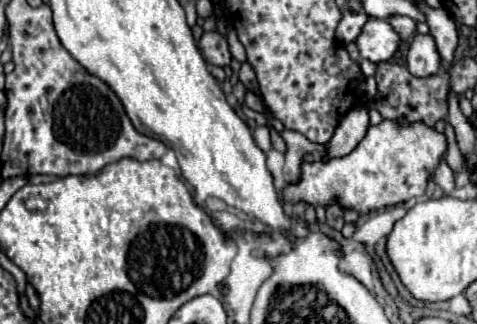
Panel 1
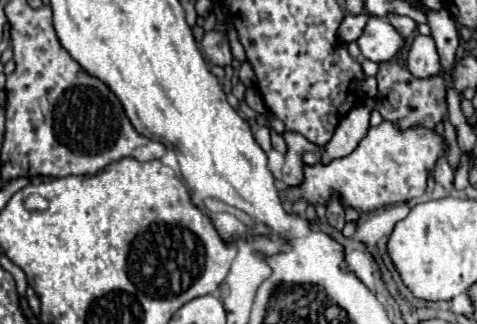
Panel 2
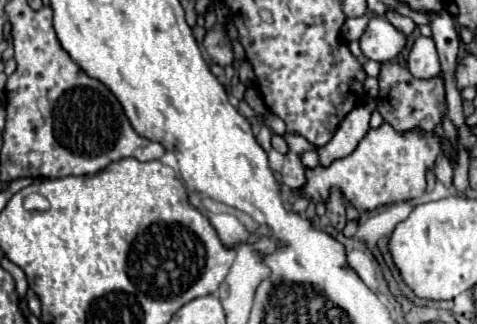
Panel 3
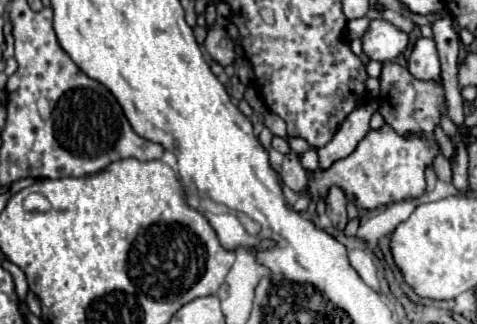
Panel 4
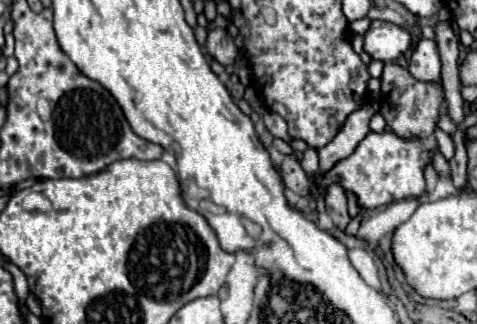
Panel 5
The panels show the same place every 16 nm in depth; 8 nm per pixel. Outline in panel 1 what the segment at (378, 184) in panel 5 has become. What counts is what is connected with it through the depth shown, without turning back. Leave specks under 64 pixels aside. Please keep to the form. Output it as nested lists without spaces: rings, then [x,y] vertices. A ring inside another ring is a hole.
[[[382,120],[378,126],[370,126],[362,142],[342,158],[334,158],[328,164],[316,160],[314,164],[302,162],[302,180],[284,188],[286,202],[304,200],[312,206],[328,206],[334,196],[342,208],[352,208],[358,214],[366,214],[384,206],[414,202],[424,196],[426,182],[432,176],[440,156],[446,152],[446,138],[434,128],[424,124],[398,126],[398,122]]]

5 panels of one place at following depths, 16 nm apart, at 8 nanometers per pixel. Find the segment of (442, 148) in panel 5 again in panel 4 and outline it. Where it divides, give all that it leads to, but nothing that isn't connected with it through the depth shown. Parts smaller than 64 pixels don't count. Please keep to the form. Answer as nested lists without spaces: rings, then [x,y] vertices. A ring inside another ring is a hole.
[[[437,126],[434,130],[435,138],[440,146],[441,153],[447,158],[451,159],[454,155],[454,144],[451,139],[444,133],[444,131]]]

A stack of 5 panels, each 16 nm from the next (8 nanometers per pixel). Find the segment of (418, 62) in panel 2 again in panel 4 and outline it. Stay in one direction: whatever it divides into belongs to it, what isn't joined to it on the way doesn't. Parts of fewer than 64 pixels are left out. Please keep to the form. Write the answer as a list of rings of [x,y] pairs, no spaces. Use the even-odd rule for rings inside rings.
[[[420,38],[414,44],[408,70],[418,80],[440,80],[440,58],[434,40]]]

